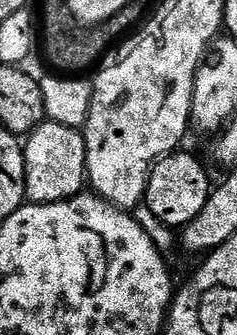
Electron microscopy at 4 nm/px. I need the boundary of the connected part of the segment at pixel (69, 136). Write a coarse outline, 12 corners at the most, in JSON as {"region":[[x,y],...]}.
{"region":[[47,118],[25,133],[20,179],[29,203],[83,191],[86,142]]}

